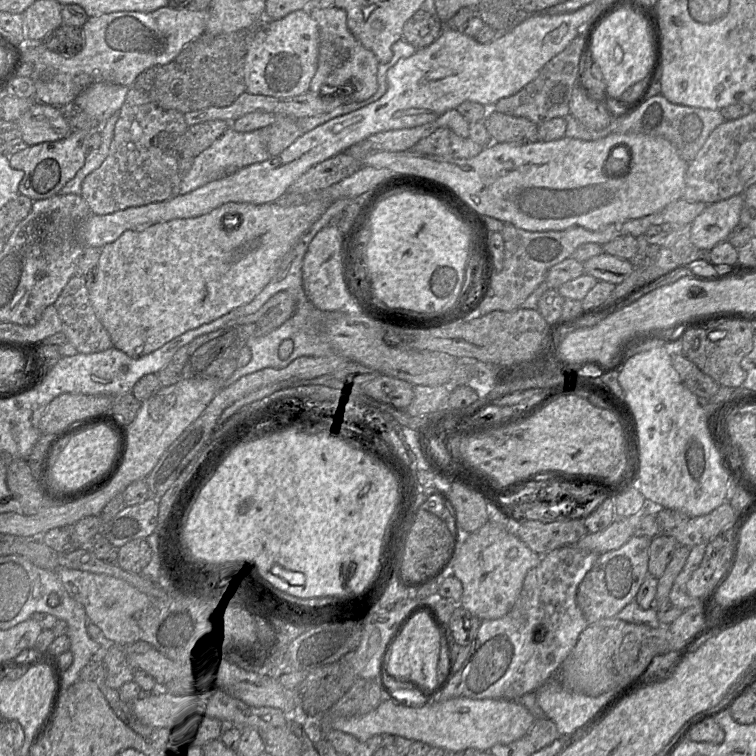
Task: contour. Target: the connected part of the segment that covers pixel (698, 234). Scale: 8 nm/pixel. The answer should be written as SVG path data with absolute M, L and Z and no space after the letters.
M742 194L707 205L689 226L693 245L699 249L711 250L726 241L729 233L740 222L742 207Z

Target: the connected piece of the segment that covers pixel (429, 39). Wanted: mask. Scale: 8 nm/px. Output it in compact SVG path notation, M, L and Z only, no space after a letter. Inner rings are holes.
M420 9L405 22L402 39L416 49L422 49L431 45L443 29L444 25L436 15Z

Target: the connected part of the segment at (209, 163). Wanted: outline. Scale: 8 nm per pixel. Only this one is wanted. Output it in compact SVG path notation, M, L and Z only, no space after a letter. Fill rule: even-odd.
M230 125L221 137L193 159L191 169L182 176L179 195L187 194L222 176L268 159L269 138L270 125L251 132L238 132Z

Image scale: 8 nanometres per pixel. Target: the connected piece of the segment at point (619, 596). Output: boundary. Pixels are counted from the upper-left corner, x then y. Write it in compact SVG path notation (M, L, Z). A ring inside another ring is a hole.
M632 536L616 550L600 554L578 586L576 600L588 624L615 617L632 602L648 574L649 553L653 538Z

